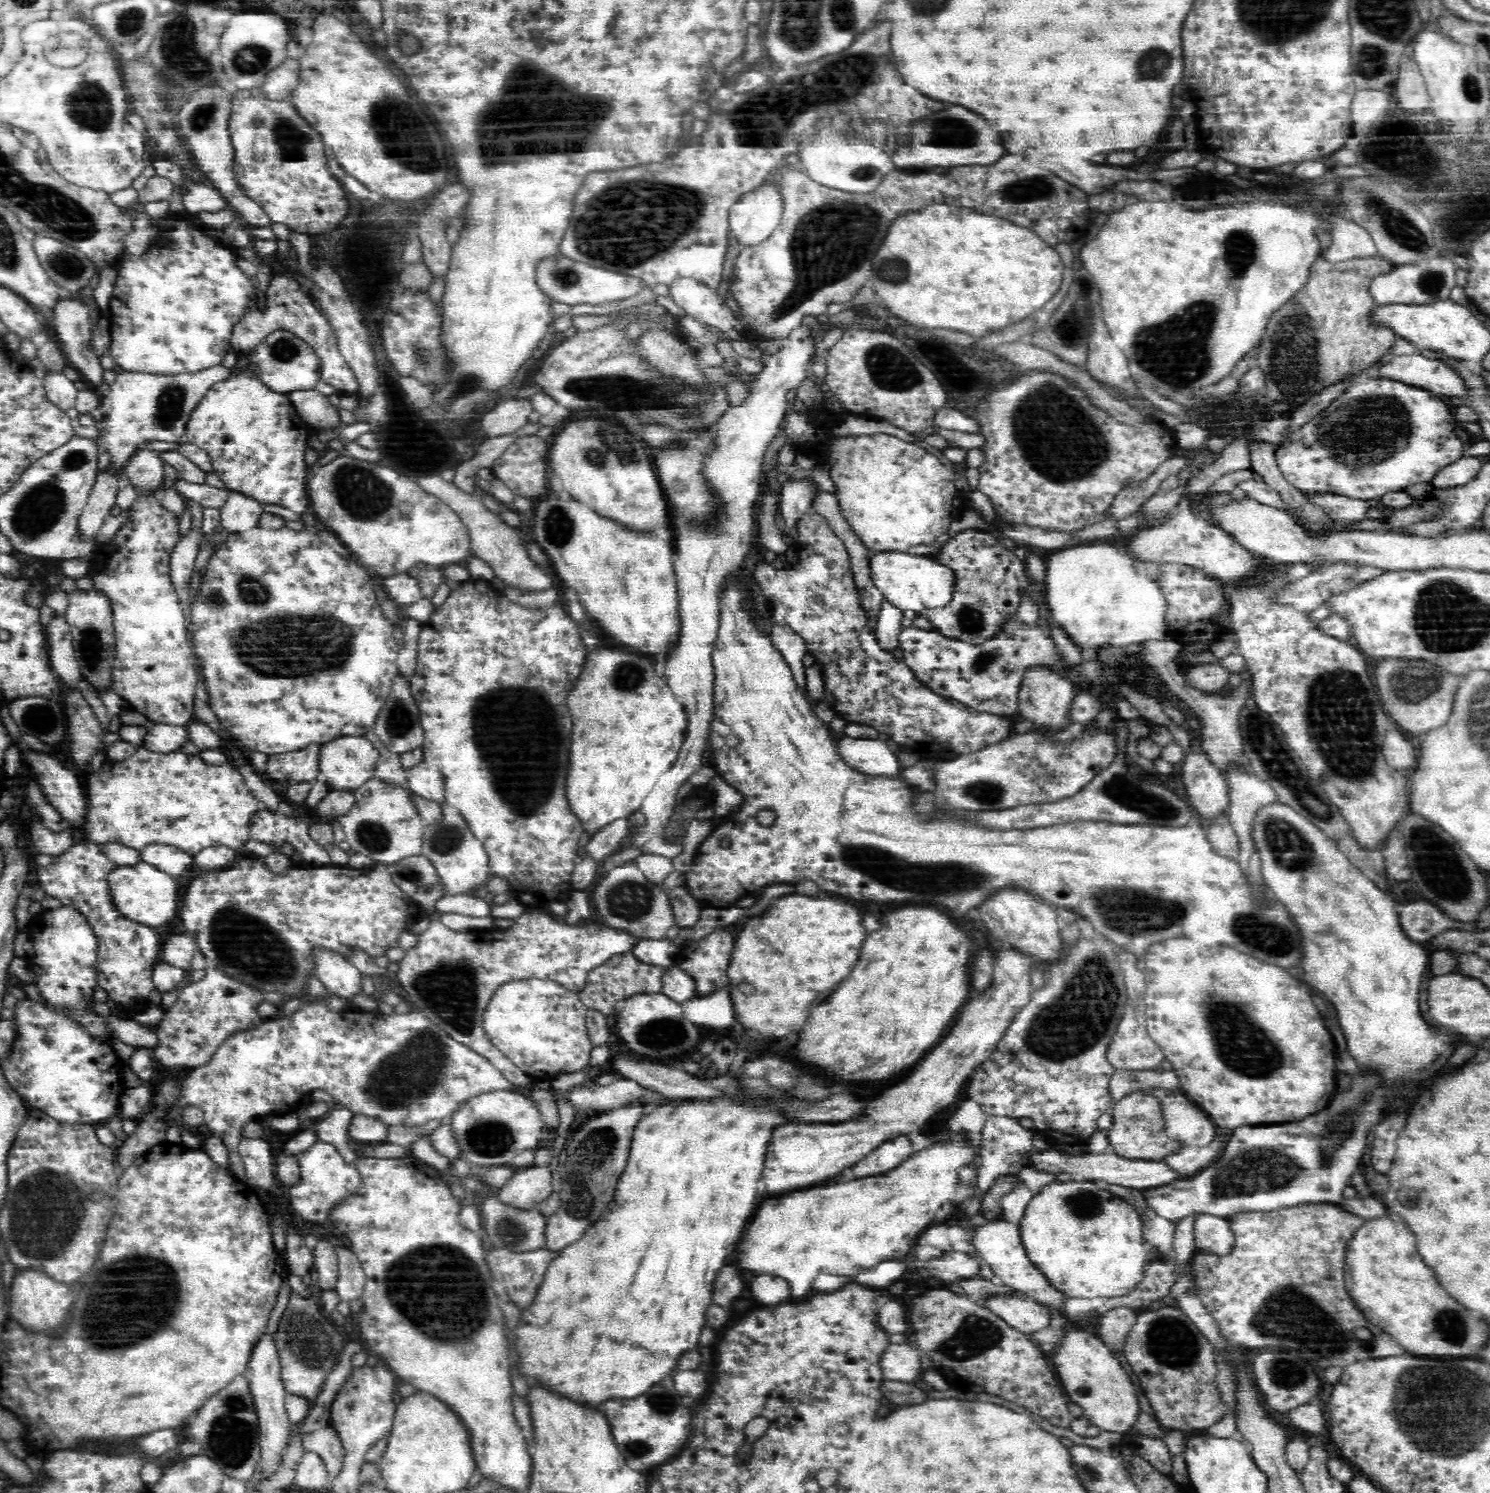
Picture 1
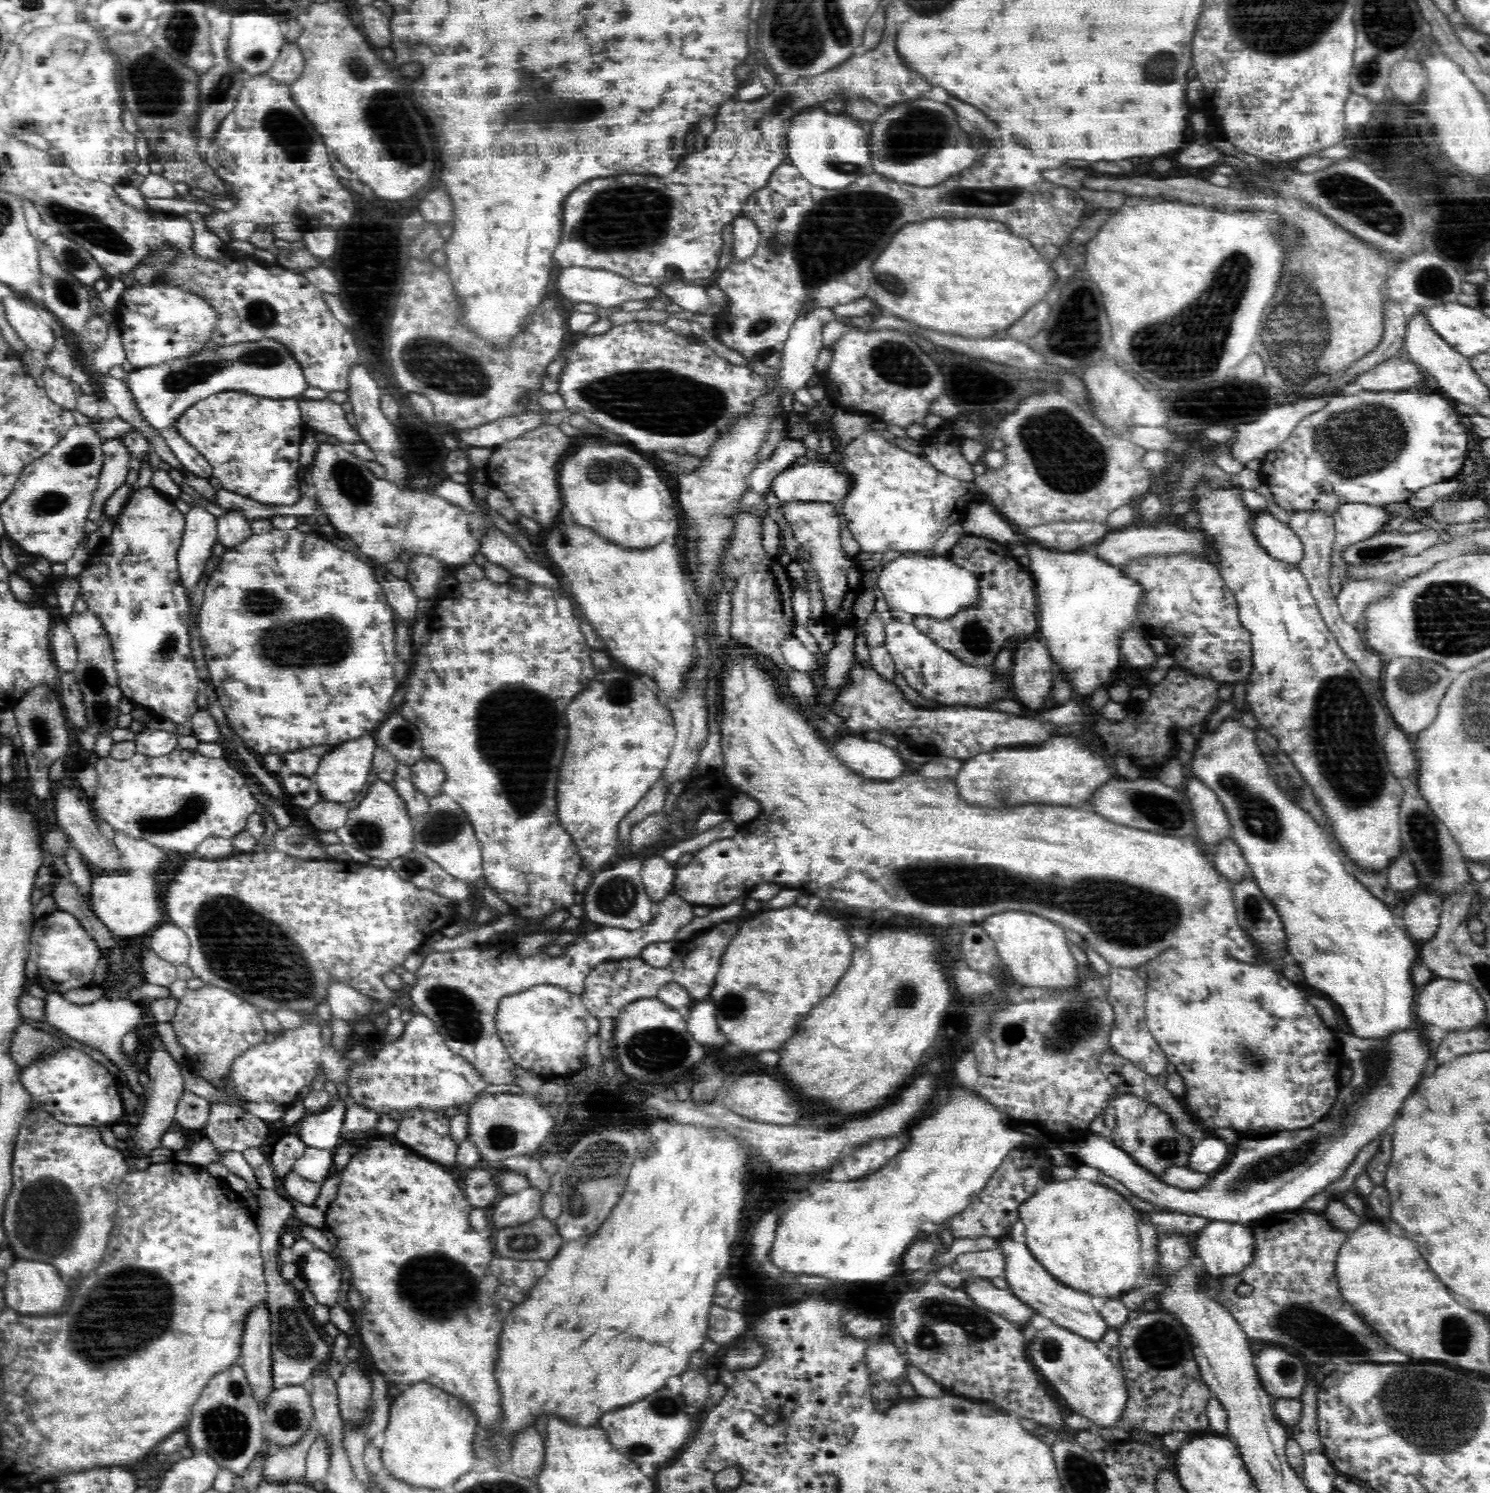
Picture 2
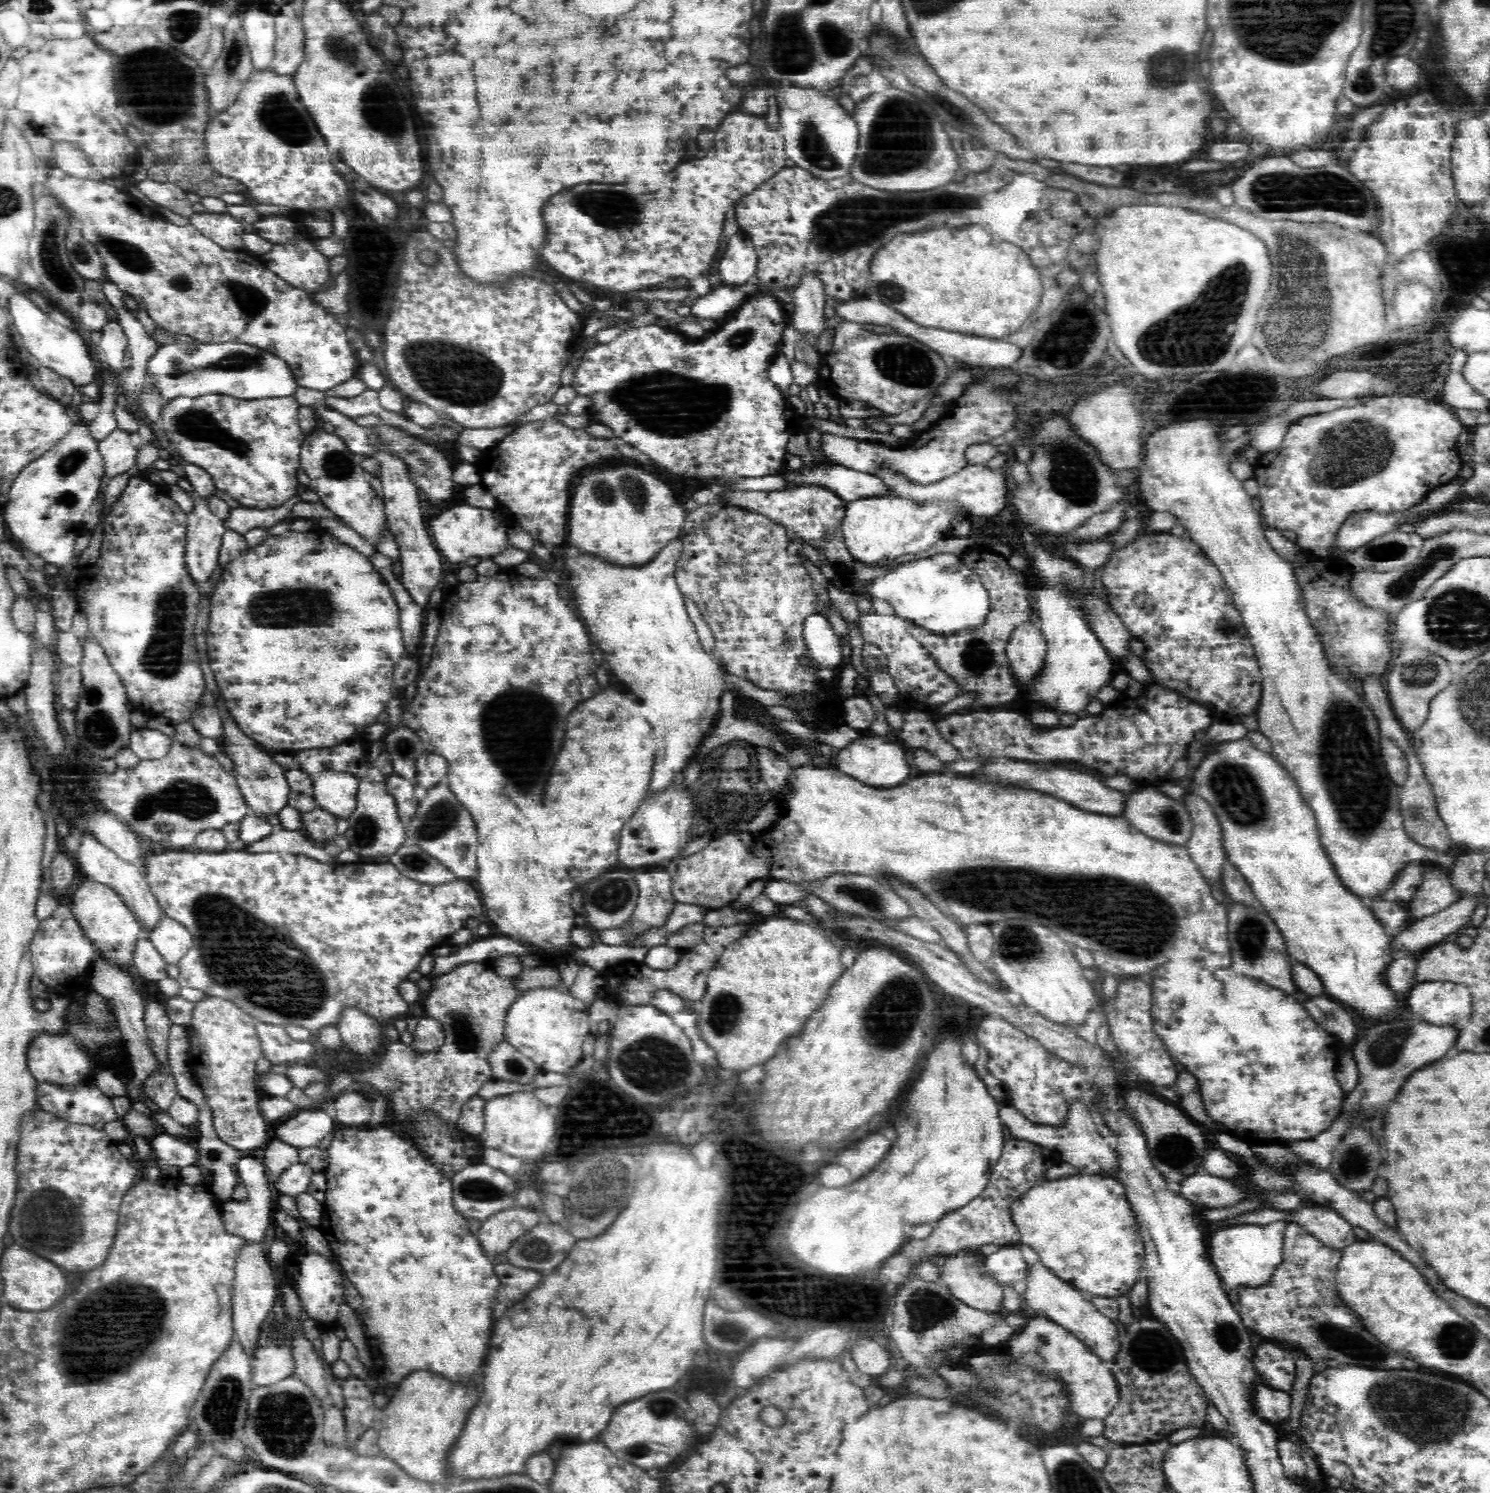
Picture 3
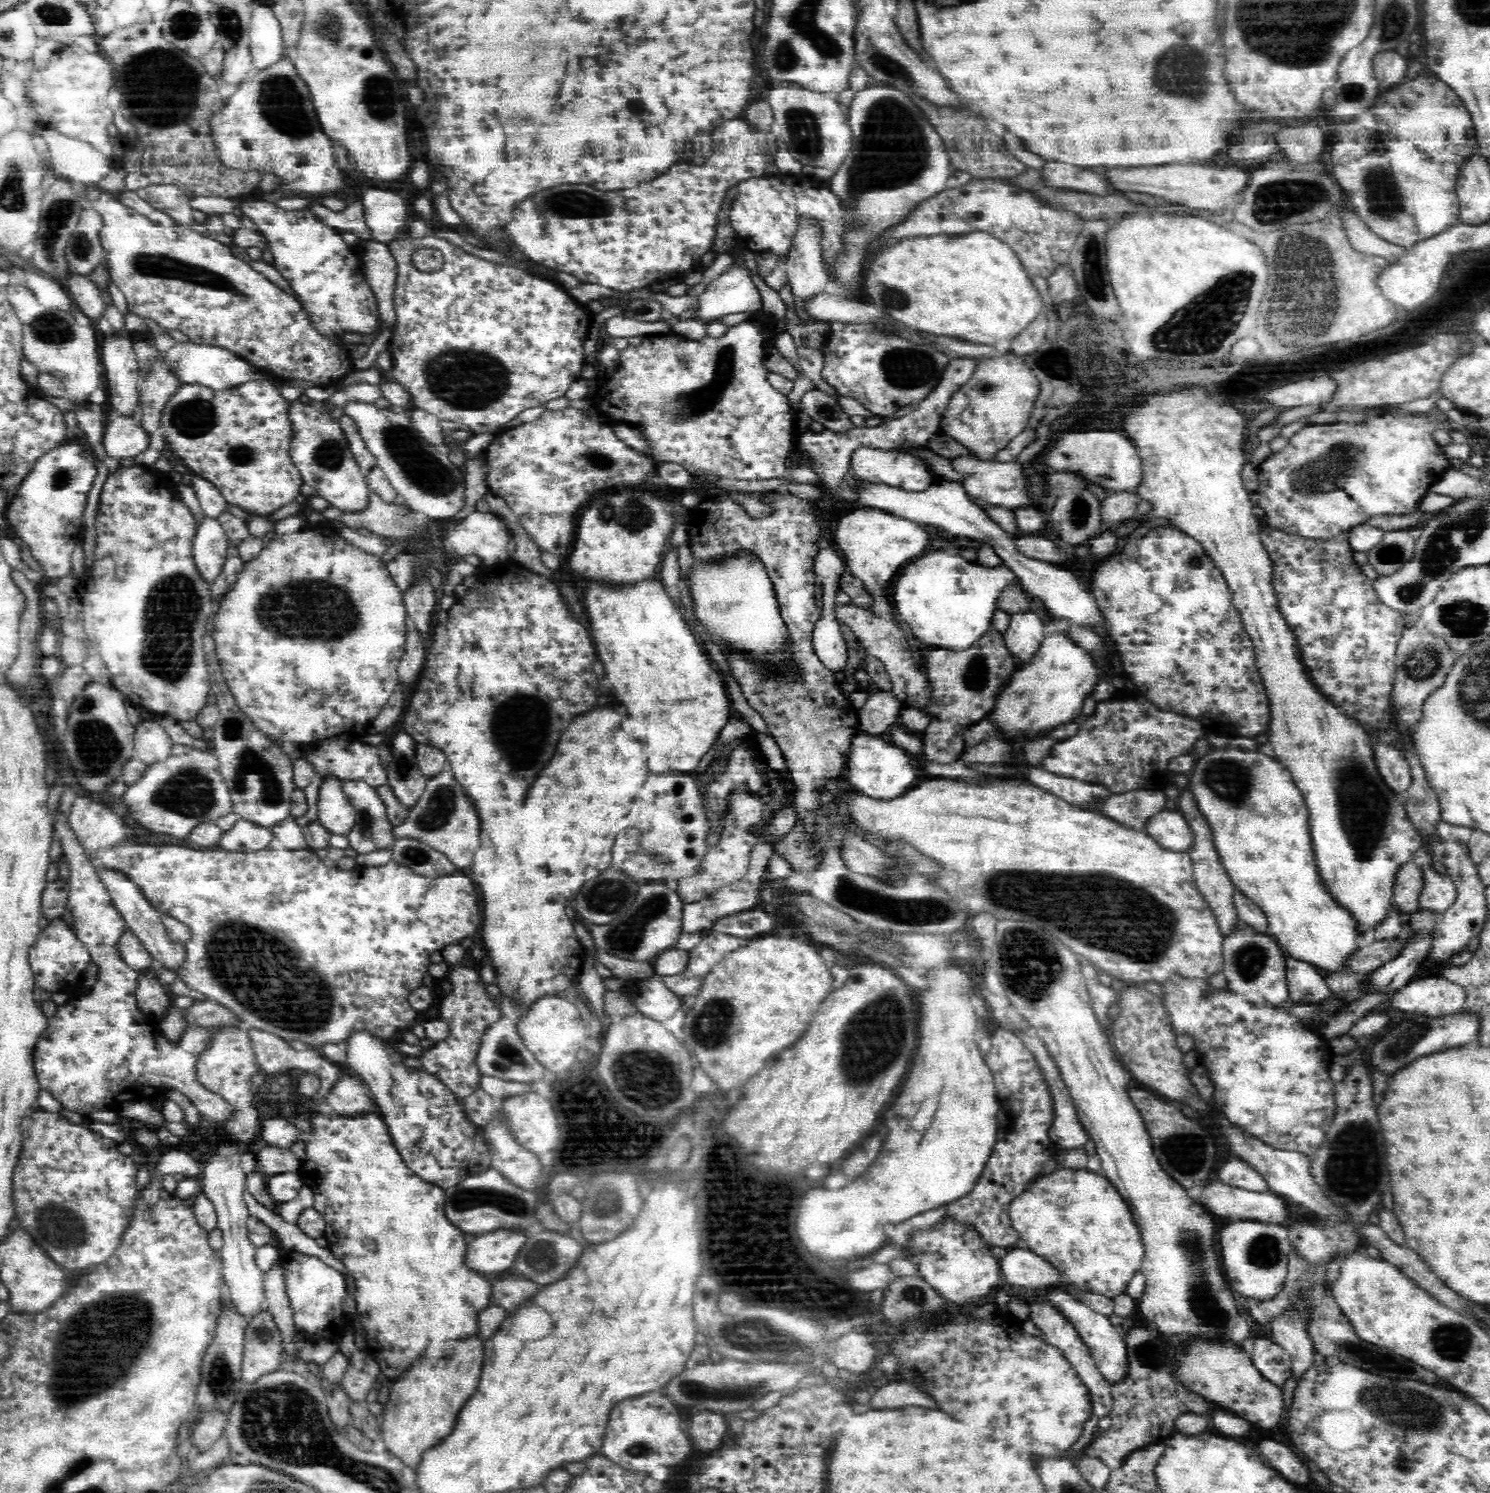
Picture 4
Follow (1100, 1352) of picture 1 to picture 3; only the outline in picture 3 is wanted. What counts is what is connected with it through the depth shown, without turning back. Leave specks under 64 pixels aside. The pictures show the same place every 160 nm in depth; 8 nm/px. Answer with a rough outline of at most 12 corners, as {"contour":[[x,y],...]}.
{"contour":[[1030,1314],[1008,1339],[1021,1364],[1055,1370],[1085,1419],[1106,1418],[1118,1385],[1064,1326]]}

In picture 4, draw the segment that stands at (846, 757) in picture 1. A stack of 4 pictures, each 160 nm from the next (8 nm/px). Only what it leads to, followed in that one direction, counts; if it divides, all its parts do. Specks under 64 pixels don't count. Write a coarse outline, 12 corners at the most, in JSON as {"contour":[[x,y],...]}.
{"contour":[[859,732],[845,773],[855,792],[896,800],[916,784],[910,754]]}

